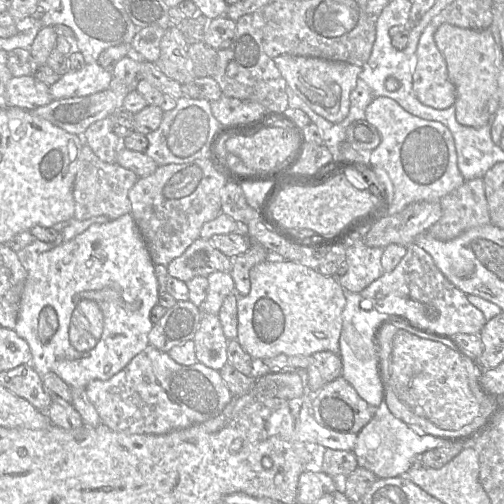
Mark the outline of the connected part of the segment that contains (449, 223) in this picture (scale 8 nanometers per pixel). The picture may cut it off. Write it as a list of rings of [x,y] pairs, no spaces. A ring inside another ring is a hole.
[[[482,178],[465,181],[441,200],[441,218],[428,233],[441,241],[449,241],[469,229],[491,223]]]

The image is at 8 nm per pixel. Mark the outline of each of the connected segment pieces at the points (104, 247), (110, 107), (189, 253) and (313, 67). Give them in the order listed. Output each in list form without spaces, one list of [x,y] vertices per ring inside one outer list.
[[[131,213],[124,214],[107,223],[93,224],[72,240],[63,242],[54,249],[41,253],[32,268],[27,271],[17,323],[14,329],[19,337],[27,341],[32,353],[30,364],[38,375],[42,377],[48,372],[54,372],[70,387],[85,388],[93,380],[110,379],[121,371],[138,353],[144,350],[149,345],[148,335],[153,328],[153,323],[150,320],[150,311],[158,304],[159,296],[154,265],[146,243]]]
[[[114,83],[108,89],[83,97],[52,100],[49,104],[30,111],[68,133],[82,136],[94,122],[113,114],[123,107],[126,95],[133,86]]]
[[[202,238],[195,240],[181,256],[167,265],[168,274],[184,282],[217,271],[231,273],[231,269],[232,259]]]
[[[282,54],[273,59],[294,93],[315,113],[332,123],[342,122],[350,110],[350,94],[357,84],[362,67],[317,57]]]

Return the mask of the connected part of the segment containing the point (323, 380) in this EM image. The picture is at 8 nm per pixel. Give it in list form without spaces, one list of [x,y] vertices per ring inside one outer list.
[[[330,351],[315,353],[313,362],[307,367],[308,385],[312,394],[327,383],[342,376],[342,360],[339,354]]]

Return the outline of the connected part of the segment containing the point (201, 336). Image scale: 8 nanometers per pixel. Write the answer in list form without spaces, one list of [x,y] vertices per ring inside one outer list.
[[[202,313],[193,341],[197,362],[217,371],[227,363],[229,340],[224,335],[218,315]]]

